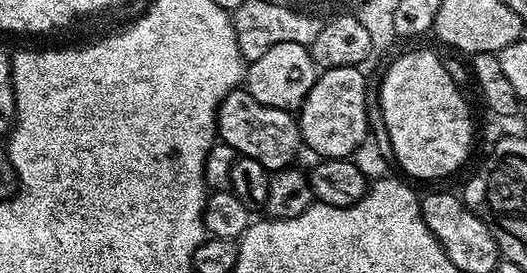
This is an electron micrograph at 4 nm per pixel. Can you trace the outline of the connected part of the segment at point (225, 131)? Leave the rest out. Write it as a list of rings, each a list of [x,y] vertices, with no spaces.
[[[245,89],[233,90],[223,98],[215,126],[222,142],[230,145],[240,156],[261,161],[261,165],[271,173],[292,166],[296,162],[295,154],[301,151],[296,116],[289,111],[261,105],[261,101],[253,101],[253,97]]]

